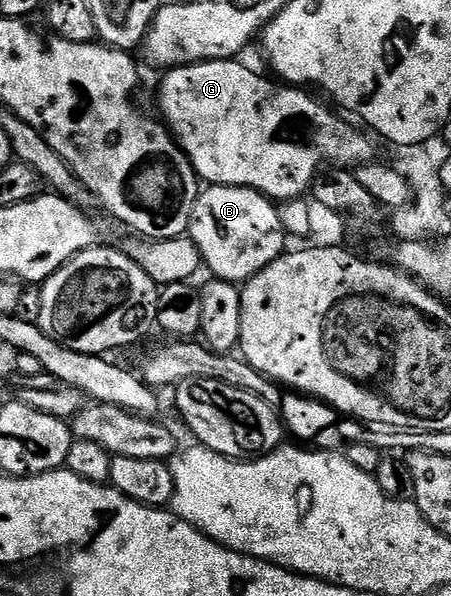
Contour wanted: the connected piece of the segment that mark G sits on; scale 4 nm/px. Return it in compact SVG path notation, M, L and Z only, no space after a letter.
M239 60L192 62L190 66L168 69L164 74L167 75L159 86L162 121L204 183L245 186L276 204L282 204L302 199L310 191L316 174L328 164L335 168L354 168L376 161L375 146L362 134L362 129L346 126L334 114L334 109L326 110L317 99L307 95L310 93L306 89L280 84L270 77L262 78L249 67L242 66Z

